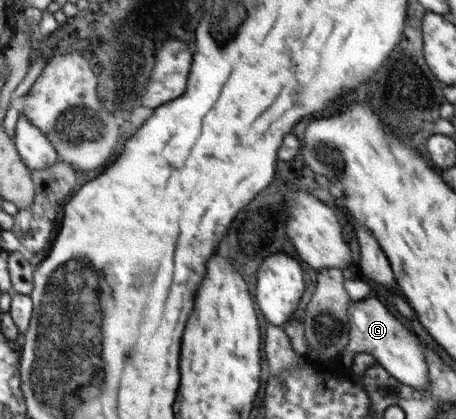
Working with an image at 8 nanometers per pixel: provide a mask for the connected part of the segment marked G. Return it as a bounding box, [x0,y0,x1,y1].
[339,299,429,393]

